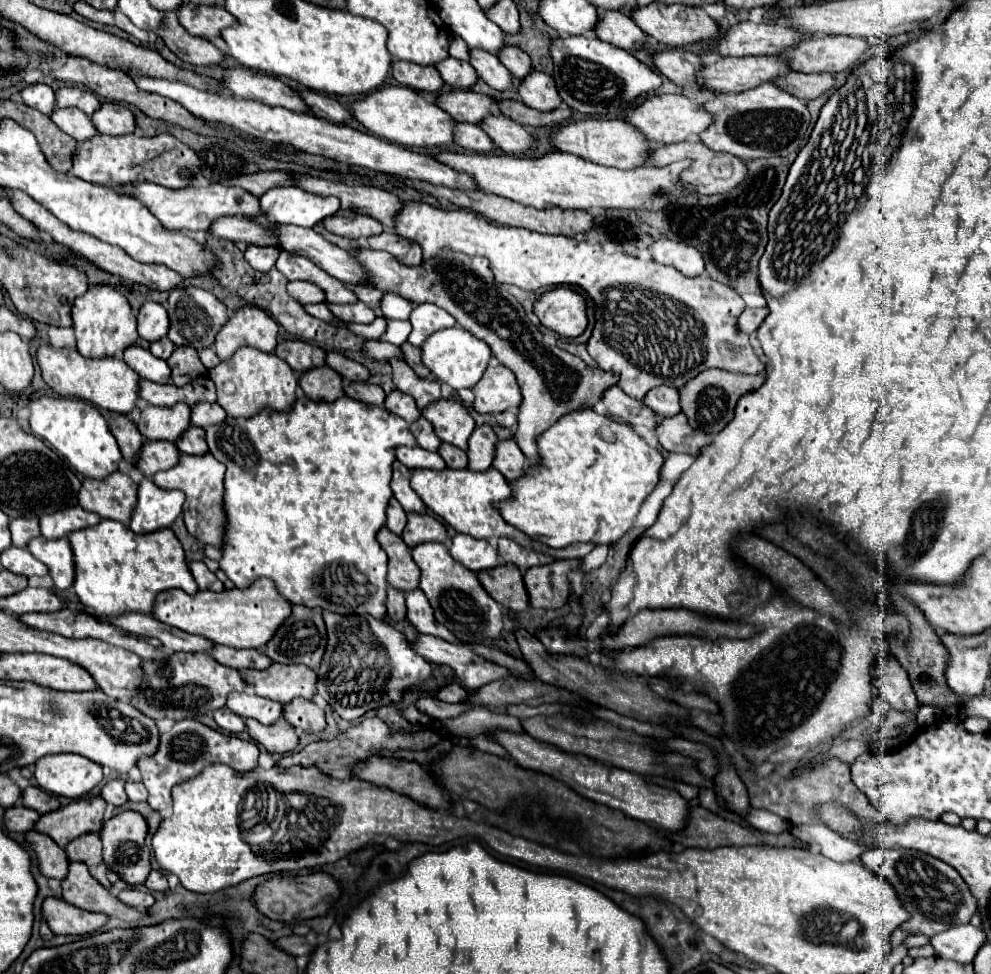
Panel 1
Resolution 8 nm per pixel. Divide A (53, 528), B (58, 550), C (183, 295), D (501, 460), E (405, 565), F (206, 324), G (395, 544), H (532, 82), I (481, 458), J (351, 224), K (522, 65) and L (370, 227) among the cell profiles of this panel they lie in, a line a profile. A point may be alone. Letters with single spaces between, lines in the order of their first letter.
A
B
C F
D
E G
H
I
J L
K

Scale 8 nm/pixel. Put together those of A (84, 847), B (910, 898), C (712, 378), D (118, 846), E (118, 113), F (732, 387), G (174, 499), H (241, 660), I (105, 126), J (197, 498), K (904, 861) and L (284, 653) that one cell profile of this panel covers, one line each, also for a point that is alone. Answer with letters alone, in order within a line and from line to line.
A
B K
C F
D
E I
G
H
J
L

